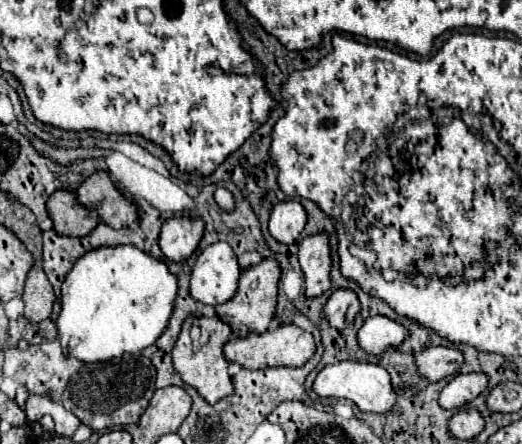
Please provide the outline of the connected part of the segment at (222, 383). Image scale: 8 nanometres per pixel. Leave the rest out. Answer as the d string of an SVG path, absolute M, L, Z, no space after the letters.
M210 316L210 318L198 318L198 328L200 328L200 338L198 338L198 350L194 350L192 342L190 342L190 324L184 326L184 332L180 334L172 358L174 358L174 368L180 374L180 378L184 380L184 384L196 388L196 392L208 402L208 404L216 404L222 398L228 398L234 388L232 388L232 380L228 374L228 360L222 354L224 344L232 338L232 330L228 324L220 322L220 318Z

